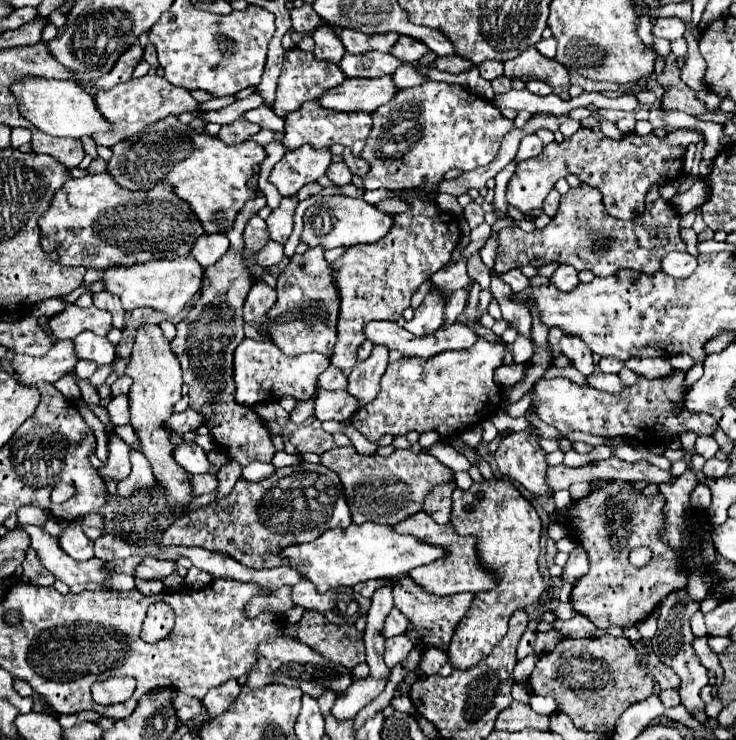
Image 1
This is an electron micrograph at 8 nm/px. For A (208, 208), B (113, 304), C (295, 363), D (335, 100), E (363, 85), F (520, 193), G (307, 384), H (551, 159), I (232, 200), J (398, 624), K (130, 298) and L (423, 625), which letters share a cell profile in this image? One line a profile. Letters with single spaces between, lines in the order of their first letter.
A I
B
C G
D E
F H
J
K
L

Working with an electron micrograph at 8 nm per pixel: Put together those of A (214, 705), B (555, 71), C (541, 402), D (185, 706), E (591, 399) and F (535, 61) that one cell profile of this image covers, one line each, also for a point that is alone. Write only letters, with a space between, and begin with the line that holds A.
A
B F
C E
D

